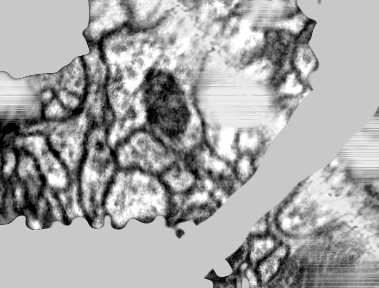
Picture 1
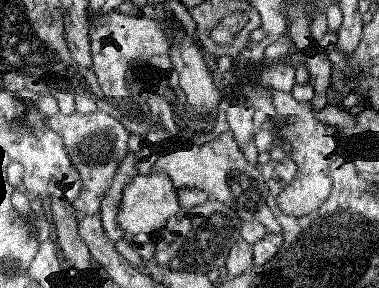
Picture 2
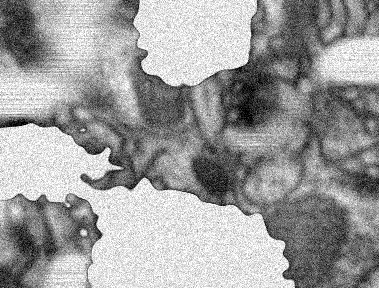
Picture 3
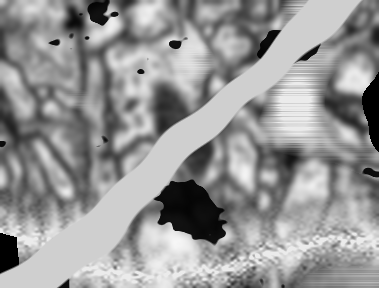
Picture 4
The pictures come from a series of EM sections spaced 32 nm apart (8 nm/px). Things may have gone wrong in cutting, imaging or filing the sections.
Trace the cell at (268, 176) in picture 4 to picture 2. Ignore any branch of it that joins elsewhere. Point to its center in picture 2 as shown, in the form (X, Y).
(264, 141)

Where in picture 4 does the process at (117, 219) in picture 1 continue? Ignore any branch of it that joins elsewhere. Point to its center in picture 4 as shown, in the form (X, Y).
(162, 242)

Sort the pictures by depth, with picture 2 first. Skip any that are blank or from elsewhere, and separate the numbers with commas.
2, 3, 1, 4

